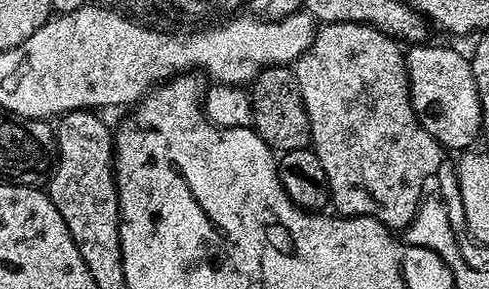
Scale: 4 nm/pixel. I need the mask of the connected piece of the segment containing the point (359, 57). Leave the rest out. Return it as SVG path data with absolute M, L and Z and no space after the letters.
M323 23L315 30L314 40L308 45L306 52L297 59L296 74L310 122L310 147L316 153L316 157L320 157L320 165L324 165L324 173L328 177L328 185L330 186L330 203L333 210L342 217L355 215L372 217L391 229L409 227L411 221L416 217L419 207L422 206L424 198L422 190L425 189L426 182L442 167L444 148L441 143L435 141L432 133L428 133L428 129L424 129L418 124L418 118L412 109L412 101L410 100L410 76L406 69L406 56L399 40L385 35L375 27L369 27L367 23Z

